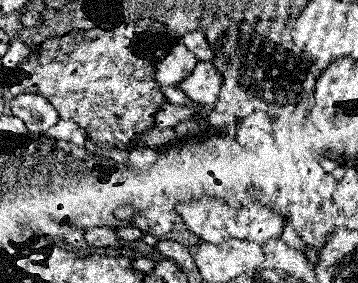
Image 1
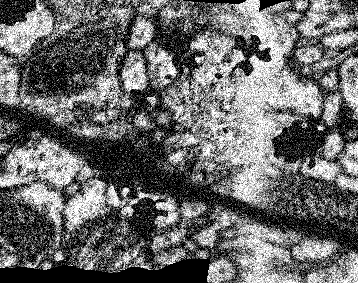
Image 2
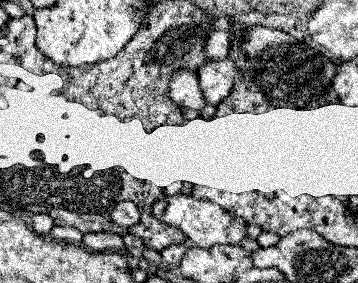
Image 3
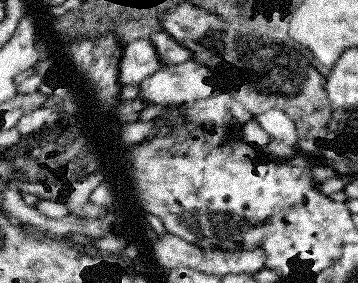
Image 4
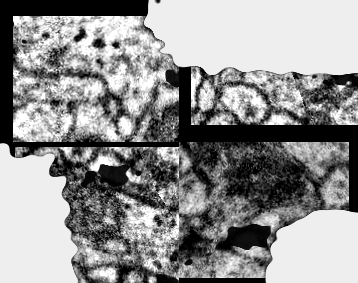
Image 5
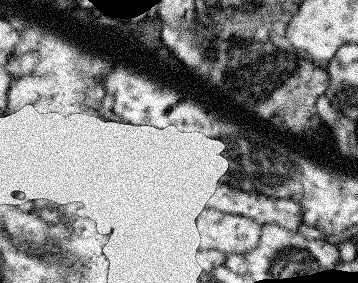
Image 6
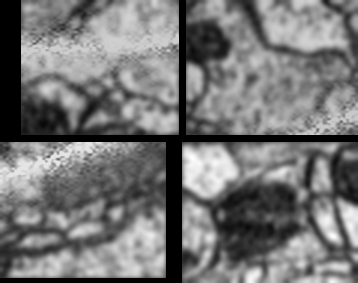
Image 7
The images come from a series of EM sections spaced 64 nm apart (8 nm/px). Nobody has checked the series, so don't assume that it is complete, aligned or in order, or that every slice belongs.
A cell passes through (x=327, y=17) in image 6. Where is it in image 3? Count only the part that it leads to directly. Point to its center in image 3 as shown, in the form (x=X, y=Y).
(x=346, y=24)

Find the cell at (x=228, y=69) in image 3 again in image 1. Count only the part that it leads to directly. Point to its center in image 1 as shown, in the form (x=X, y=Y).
(x=203, y=86)

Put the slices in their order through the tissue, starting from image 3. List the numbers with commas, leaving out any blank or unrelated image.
3, 7, 2, 1, 5, 4, 6

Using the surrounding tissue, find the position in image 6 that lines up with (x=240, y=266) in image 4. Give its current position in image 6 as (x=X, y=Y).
(x=280, y=211)

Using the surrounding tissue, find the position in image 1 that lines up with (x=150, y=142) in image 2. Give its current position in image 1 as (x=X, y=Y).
(x=176, y=143)

